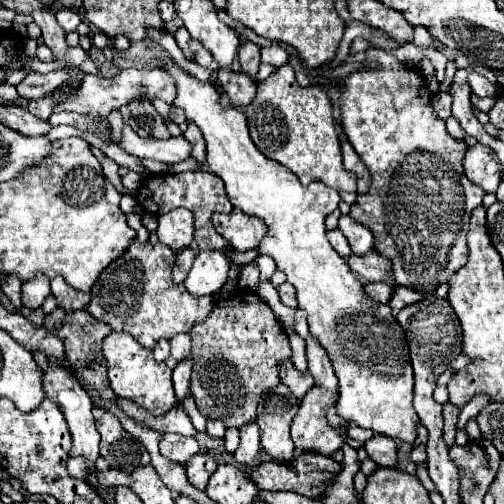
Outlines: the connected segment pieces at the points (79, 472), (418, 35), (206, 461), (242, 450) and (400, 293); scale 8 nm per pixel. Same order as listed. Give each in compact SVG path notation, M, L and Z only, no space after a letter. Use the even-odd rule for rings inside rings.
M81 457L69 459L69 461L67 461L67 471L69 471L69 475L73 475L75 479L85 479L87 473L89 473L89 465L87 465L87 461L83 461Z
M417 25L415 27L415 37L413 37L413 41L411 41L413 45L417 45L417 47L423 47L423 49L437 49L437 43L435 43L435 37L427 31L427 29L423 29L421 25Z
M197 453L197 455L191 457L191 461L189 461L189 465L187 465L185 471L187 471L189 483L193 487L197 487L197 489L203 491L205 485L207 485L207 481L209 481L209 477L213 475L215 469L217 469L217 463L209 455Z
M247 423L239 431L241 431L241 445L235 451L233 459L243 467L243 465L251 465L257 453L261 451L261 445L259 445L261 429L257 429L257 423Z
M397 287L395 293L393 293L393 297L391 297L391 301L389 301L389 307L393 309L393 313L397 313L397 311L401 311L403 307L407 307L407 305L411 305L413 301L419 301L419 299L423 299L423 297L425 297L425 295L419 293L419 291L405 289L405 287Z

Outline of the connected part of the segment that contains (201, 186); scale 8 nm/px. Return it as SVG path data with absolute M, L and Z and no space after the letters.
M197 169L197 171L177 173L177 175L171 175L171 173L153 175L141 185L137 201L141 203L141 207L145 211L149 211L153 215L169 213L175 207L187 207L195 217L195 239L197 239L199 249L221 249L225 255L227 255L227 249L231 249L231 245L215 231L211 215L217 213L217 211L231 211L233 205L227 199L223 181L217 175L213 175L211 171Z

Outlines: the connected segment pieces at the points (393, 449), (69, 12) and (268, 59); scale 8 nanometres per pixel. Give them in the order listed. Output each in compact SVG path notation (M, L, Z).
M375 435L365 443L365 451L369 457L381 467L395 467L397 465L397 443L391 437Z
M61 9L61 11L57 11L57 13L55 13L55 17L57 17L57 23L65 29L65 33L75 31L75 29L77 29L77 25L81 23L79 13L75 13L73 9Z
M271 45L271 47L263 47L261 49L261 63L267 63L267 65L271 65L271 67L281 67L281 65L285 65L287 63L287 53L285 53L285 49L281 49L281 47L277 47L277 45Z

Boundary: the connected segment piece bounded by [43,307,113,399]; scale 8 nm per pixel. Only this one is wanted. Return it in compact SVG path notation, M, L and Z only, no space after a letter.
M57 307L51 315L45 317L43 327L53 333L55 337L59 337L65 343L65 353L67 359L71 361L71 365L77 369L77 373L83 377L83 381L87 381L89 385L93 385L105 399L113 399L113 391L107 383L107 367L101 355L101 341L105 335L111 333L111 327L105 325L103 321L95 319L93 315L89 315L87 311L73 311L73 313L65 313L61 307Z

